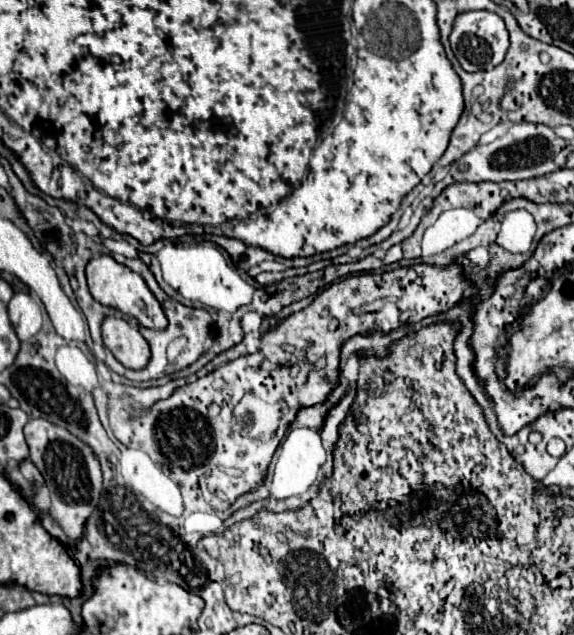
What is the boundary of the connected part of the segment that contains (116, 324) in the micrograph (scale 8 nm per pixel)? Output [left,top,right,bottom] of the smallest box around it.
[101,316,149,370]

